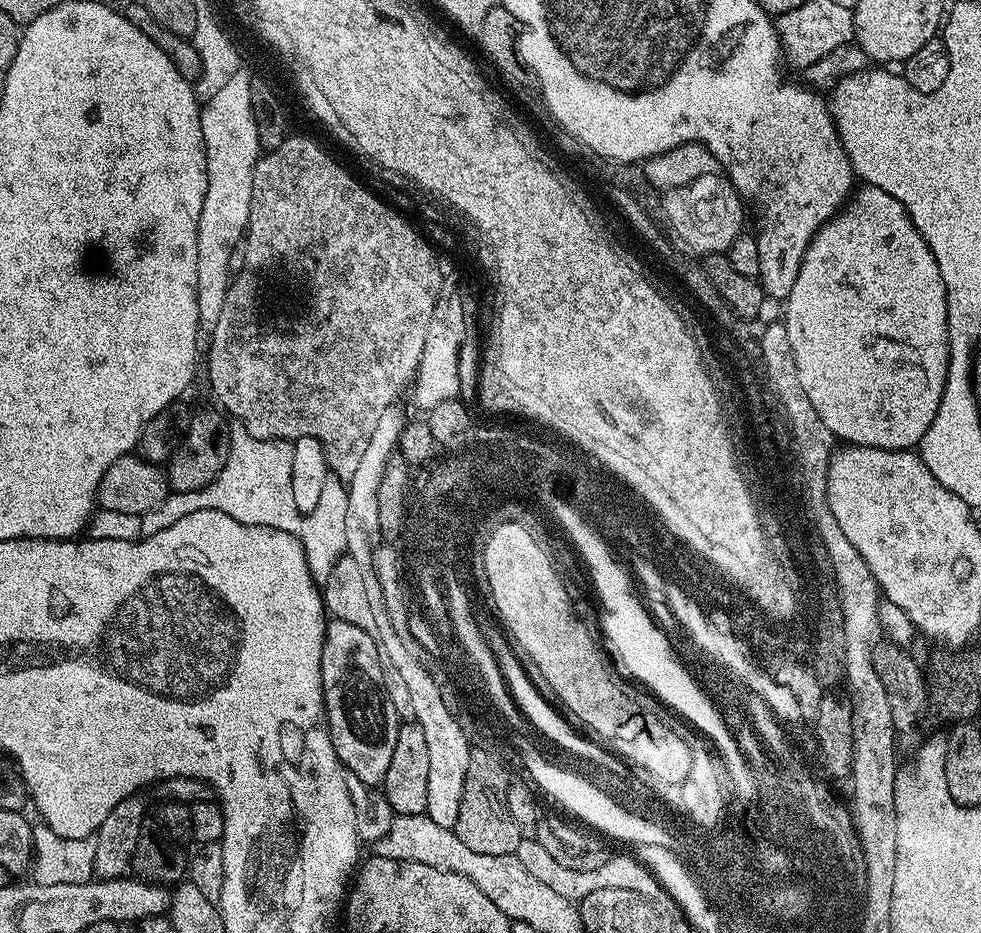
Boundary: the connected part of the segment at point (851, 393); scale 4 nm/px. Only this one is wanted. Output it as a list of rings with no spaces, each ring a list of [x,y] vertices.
[[[860,186],[848,203],[827,220],[812,236],[810,246],[804,255],[802,266],[798,270],[798,278],[794,282],[794,290],[790,290],[786,301],[782,322],[790,334],[790,346],[794,346],[794,362],[798,366],[798,378],[802,382],[802,390],[806,390],[810,402],[814,402],[814,410],[818,410],[818,418],[826,422],[833,437],[845,445],[861,444],[863,447],[876,447],[888,451],[912,450],[930,430],[934,416],[938,414],[938,406],[944,397],[944,387],[948,378],[950,349],[948,346],[948,291],[944,289],[942,274],[938,270],[938,262],[930,250],[930,246],[922,238],[922,234],[908,217],[908,211],[886,190],[873,186]]]

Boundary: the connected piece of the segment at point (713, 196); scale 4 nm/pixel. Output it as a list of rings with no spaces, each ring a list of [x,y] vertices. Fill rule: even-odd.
[[[714,174],[692,190],[673,193],[668,201],[668,213],[680,232],[679,243],[699,254],[727,253],[734,238],[745,231],[744,208],[746,212],[745,201],[741,200],[724,174]]]

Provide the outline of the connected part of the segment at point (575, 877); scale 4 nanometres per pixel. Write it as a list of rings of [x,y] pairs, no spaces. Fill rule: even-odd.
[[[534,838],[521,839],[514,854],[518,862],[522,862],[522,866],[526,866],[526,870],[534,874],[534,878],[538,878],[538,882],[550,886],[550,890],[554,890],[556,894],[562,894],[562,898],[573,902],[583,900],[586,894],[594,894],[594,890],[634,890],[634,894],[645,896],[647,900],[653,902],[659,901],[659,896],[665,895],[663,886],[651,869],[632,854],[609,855],[608,860],[602,862],[602,866],[597,866],[595,870],[570,870],[570,866],[562,866],[562,862],[554,862],[551,854]]]

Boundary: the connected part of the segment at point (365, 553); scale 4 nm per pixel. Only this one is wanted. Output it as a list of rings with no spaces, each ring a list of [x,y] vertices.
[[[396,408],[388,409],[382,414],[381,421],[375,426],[371,434],[370,443],[366,446],[365,453],[362,454],[361,461],[354,474],[351,475],[347,487],[347,504],[345,515],[345,553],[352,557],[354,562],[361,567],[362,578],[365,579],[366,598],[372,607],[374,622],[377,629],[392,627],[390,618],[387,616],[385,600],[382,586],[378,580],[374,569],[374,556],[381,544],[382,530],[380,528],[380,512],[378,512],[377,496],[381,482],[388,472],[388,460],[395,453],[398,445],[398,438],[405,426],[406,418],[397,411]]]

